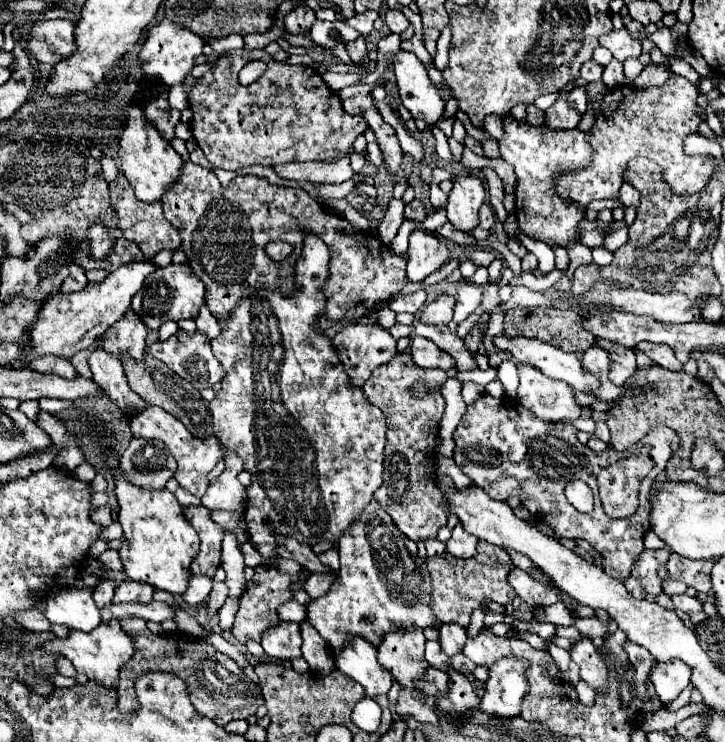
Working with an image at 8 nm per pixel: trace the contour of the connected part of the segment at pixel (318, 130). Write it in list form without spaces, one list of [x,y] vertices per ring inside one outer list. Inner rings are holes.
[[[265,49],[229,51],[215,61],[215,69],[203,75],[189,93],[193,109],[191,131],[205,157],[219,169],[237,171],[247,165],[275,167],[289,161],[329,161],[349,153],[367,123],[349,115],[337,93],[307,65],[277,63]],[[263,59],[269,67],[251,85],[241,85],[237,75],[247,61]]]

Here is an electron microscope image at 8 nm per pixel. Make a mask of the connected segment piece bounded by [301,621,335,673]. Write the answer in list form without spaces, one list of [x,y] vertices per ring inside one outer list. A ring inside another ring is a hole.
[[[301,623],[301,635],[303,635],[303,659],[309,663],[311,671],[315,673],[329,673],[335,669],[333,663],[333,655],[329,655],[329,647],[325,647],[325,643],[321,643],[317,631],[313,631],[313,627],[309,627],[309,623]]]

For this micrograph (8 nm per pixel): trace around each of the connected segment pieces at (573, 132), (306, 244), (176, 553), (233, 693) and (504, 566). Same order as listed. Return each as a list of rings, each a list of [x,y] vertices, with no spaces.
[[[503,115],[503,137],[499,139],[501,157],[513,165],[517,175],[515,187],[515,215],[519,221],[519,229],[529,237],[541,239],[549,245],[565,247],[569,241],[577,241],[579,229],[577,223],[583,219],[583,209],[561,199],[553,193],[553,177],[563,169],[577,169],[589,165],[591,153],[585,133],[577,129],[551,131],[547,127],[531,127],[527,123],[519,123],[513,115]]]
[[[305,233],[303,237],[303,249],[301,255],[295,263],[295,277],[293,277],[293,289],[289,291],[279,291],[279,289],[271,289],[271,287],[257,287],[255,295],[239,299],[237,307],[233,311],[229,311],[227,319],[223,321],[221,333],[219,337],[215,337],[211,341],[213,347],[213,355],[217,355],[217,359],[221,359],[227,375],[221,381],[221,391],[215,395],[215,399],[211,401],[209,409],[213,415],[213,433],[221,439],[221,443],[231,449],[235,455],[239,455],[243,459],[245,471],[251,473],[253,483],[247,489],[247,507],[245,507],[245,523],[247,523],[247,533],[249,533],[249,541],[253,543],[253,547],[261,553],[261,557],[265,561],[269,561],[271,557],[279,557],[275,553],[277,549],[277,535],[279,537],[293,537],[299,543],[305,543],[309,547],[313,547],[319,541],[329,541],[329,543],[337,543],[339,537],[359,519],[359,515],[363,513],[363,509],[369,505],[373,493],[381,487],[383,483],[383,447],[385,447],[385,417],[381,413],[381,409],[377,405],[373,405],[361,387],[355,387],[349,379],[349,375],[345,373],[345,367],[341,363],[339,357],[339,349],[333,345],[333,339],[329,339],[325,333],[321,333],[317,329],[319,325],[319,317],[325,313],[327,307],[327,297],[325,297],[325,285],[329,279],[329,261],[331,261],[331,253],[329,247],[315,235],[315,233]]]
[[[113,469],[117,483],[119,501],[119,523],[123,527],[123,545],[119,557],[123,561],[125,573],[131,581],[149,583],[155,589],[163,589],[171,595],[183,595],[191,579],[191,563],[199,551],[199,539],[193,527],[185,523],[183,507],[177,503],[175,495],[167,489],[163,491],[143,491],[125,481],[121,471]]]
[[[139,617],[123,619],[121,627],[127,633],[131,633],[133,629],[139,629],[133,637],[133,641],[137,643],[137,655],[133,655],[133,661],[127,663],[125,671],[121,671],[117,705],[119,705],[119,711],[123,715],[137,713],[141,707],[139,701],[135,699],[135,695],[123,695],[123,675],[137,677],[137,675],[153,671],[153,669],[167,669],[169,673],[181,677],[189,687],[189,699],[191,699],[193,707],[201,715],[215,721],[217,725],[227,725],[233,719],[247,719],[263,703],[263,695],[261,695],[259,685],[255,685],[239,669],[239,665],[231,657],[219,653],[215,647],[201,641],[201,637],[193,637],[193,635],[183,633],[183,631],[173,631],[173,633],[163,633],[163,635],[151,633],[151,631],[147,631],[145,621]]]
[[[479,541],[477,555],[471,559],[457,559],[449,553],[435,555],[427,559],[427,569],[431,571],[431,579],[433,579],[431,609],[441,623],[457,623],[461,627],[469,627],[473,609],[481,607],[485,601],[509,605],[515,599],[515,589],[507,581],[513,569],[513,561],[505,549],[493,547],[491,543]]]

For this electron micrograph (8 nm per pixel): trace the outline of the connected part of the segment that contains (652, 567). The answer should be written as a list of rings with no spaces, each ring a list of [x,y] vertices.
[[[663,547],[663,549],[657,549],[657,551],[651,551],[651,549],[645,549],[639,559],[633,563],[633,569],[631,569],[631,577],[637,577],[643,585],[643,589],[651,595],[659,595],[663,589],[661,589],[661,581],[657,577],[657,567],[667,563],[669,559],[669,551]]]

